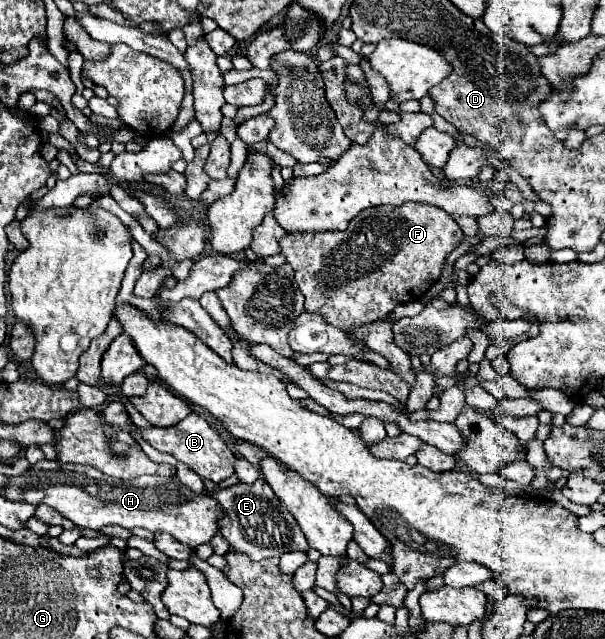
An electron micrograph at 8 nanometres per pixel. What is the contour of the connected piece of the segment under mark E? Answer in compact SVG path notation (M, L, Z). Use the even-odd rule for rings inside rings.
M258 478L254 484L238 482L228 488L218 488L214 492L208 492L222 508L222 516L218 520L222 536L230 542L232 550L240 550L248 554L252 560L264 560L272 556L282 556L286 552L308 552L308 542L292 514L286 510L286 506L276 498L272 488L266 480Z

